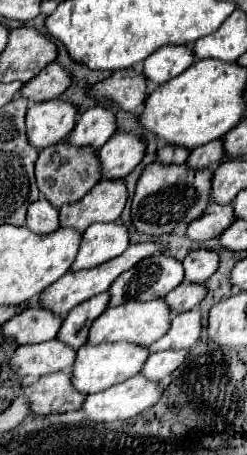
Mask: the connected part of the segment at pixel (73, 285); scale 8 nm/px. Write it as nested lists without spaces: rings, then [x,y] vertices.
[[[139,242],[139,244],[131,244],[121,256],[107,260],[95,268],[87,268],[87,270],[79,270],[79,272],[67,272],[63,278],[59,278],[55,284],[51,284],[49,288],[45,288],[45,292],[39,298],[39,304],[55,314],[67,314],[71,308],[75,308],[77,304],[89,300],[91,296],[97,296],[101,292],[107,292],[107,288],[113,284],[113,280],[117,276],[121,276],[127,268],[133,268],[139,260],[145,260],[145,256],[155,256],[155,254],[163,254],[167,248],[157,244],[157,242]]]

